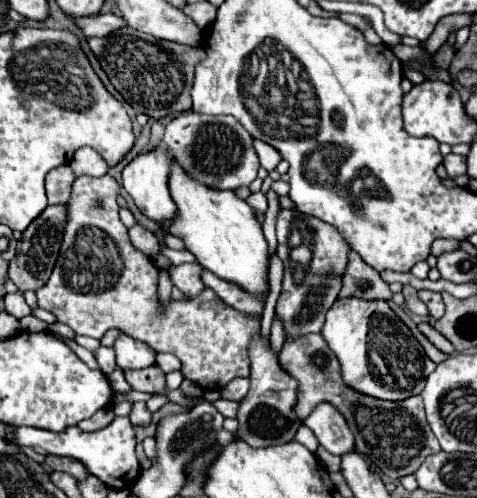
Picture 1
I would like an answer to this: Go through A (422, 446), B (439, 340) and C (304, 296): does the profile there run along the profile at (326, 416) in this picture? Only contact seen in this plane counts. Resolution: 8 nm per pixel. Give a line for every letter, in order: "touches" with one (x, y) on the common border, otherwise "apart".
A: touches (339, 412)
B: apart
C: apart

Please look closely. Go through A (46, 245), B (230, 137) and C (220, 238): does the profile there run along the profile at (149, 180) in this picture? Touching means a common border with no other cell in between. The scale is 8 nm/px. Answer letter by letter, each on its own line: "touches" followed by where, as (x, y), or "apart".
A: apart
B: touches (168, 150)
C: touches (169, 191)

